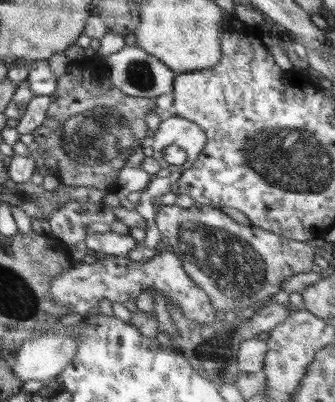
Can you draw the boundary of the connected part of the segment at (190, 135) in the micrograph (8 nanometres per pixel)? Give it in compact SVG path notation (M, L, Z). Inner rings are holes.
M173 115L161 121L158 130L155 130L151 146L154 151L153 157L160 162L160 166L164 170L183 172L192 168L206 141L206 133L196 123L190 122L181 116ZM170 144L176 144L176 146L186 151L188 158L185 163L170 165L162 161L161 152Z

